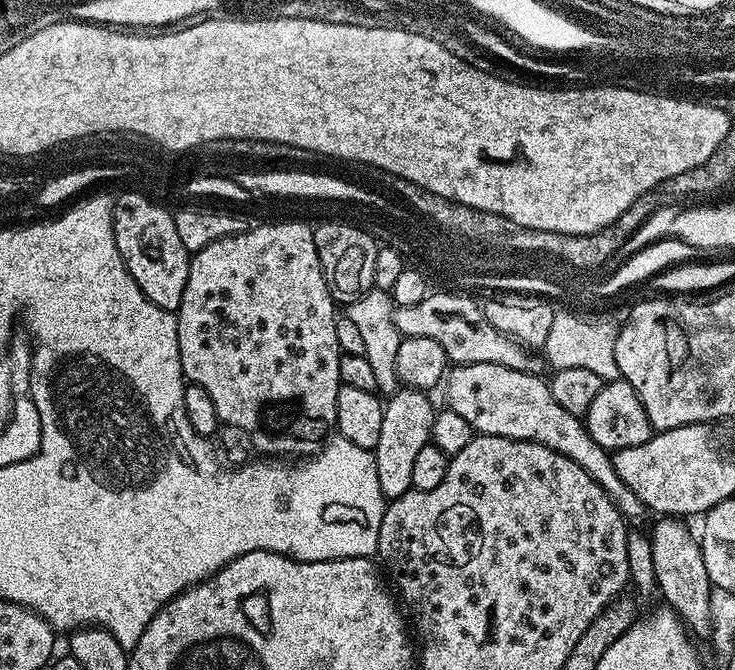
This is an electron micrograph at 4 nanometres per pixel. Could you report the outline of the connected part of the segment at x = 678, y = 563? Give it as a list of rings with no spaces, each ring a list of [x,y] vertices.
[[[660,518],[657,524],[650,531],[652,542],[652,553],[654,554],[654,578],[659,595],[664,595],[663,603],[675,612],[676,617],[684,623],[685,629],[697,641],[704,640],[712,632],[712,595],[714,589],[710,578],[706,574],[706,562],[702,558],[700,541],[695,535],[688,533],[688,528],[683,519],[680,518]]]

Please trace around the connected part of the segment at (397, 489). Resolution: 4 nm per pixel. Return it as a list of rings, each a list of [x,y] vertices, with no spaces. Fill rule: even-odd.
[[[401,387],[398,392],[387,397],[382,414],[382,430],[378,446],[374,450],[378,466],[378,486],[382,486],[385,501],[396,500],[402,494],[413,491],[414,461],[418,450],[432,439],[432,427],[436,421],[437,409],[432,408],[429,393],[416,388]]]

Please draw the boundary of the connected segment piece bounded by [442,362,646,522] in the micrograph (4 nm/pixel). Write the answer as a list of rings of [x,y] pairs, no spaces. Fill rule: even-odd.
[[[474,362],[455,365],[447,373],[442,392],[448,395],[447,407],[454,414],[462,414],[470,422],[473,433],[482,436],[501,436],[511,440],[529,440],[546,446],[582,466],[602,490],[614,502],[625,521],[640,520],[646,516],[642,498],[618,478],[614,462],[608,451],[594,438],[590,438],[585,421],[560,406],[551,393],[549,381],[543,375],[522,370],[510,370],[510,366],[494,366],[494,362]]]

